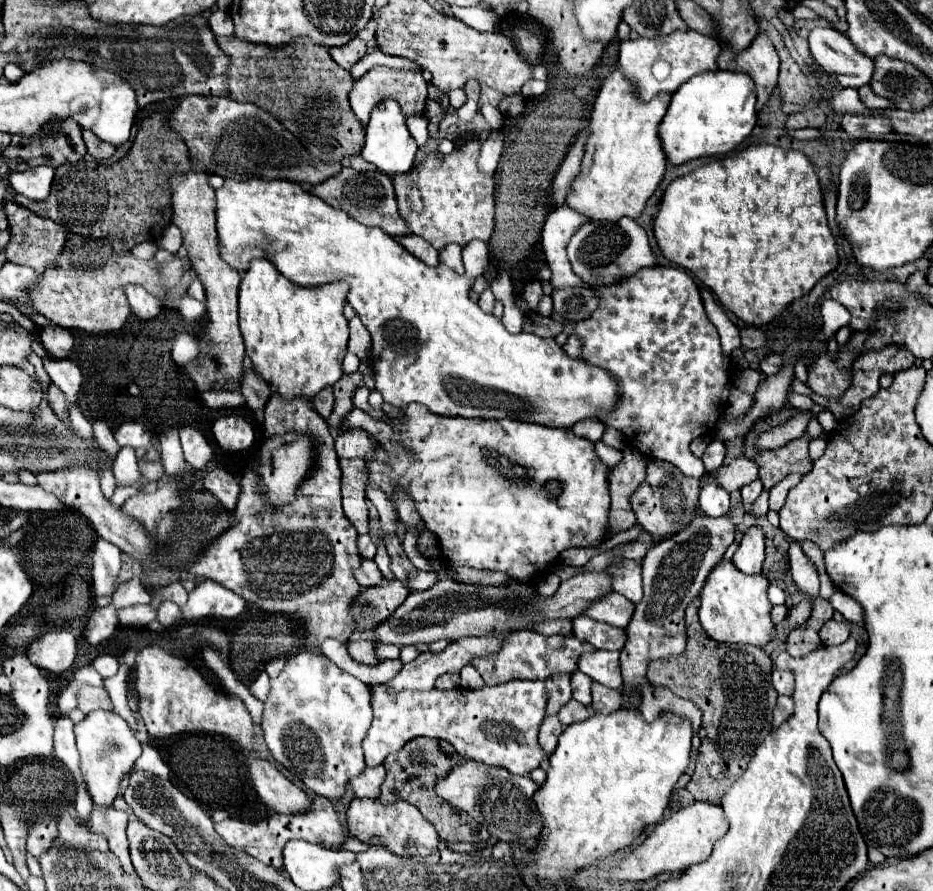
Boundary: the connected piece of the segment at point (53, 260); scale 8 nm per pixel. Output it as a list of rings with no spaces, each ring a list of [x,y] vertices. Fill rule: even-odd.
[[[5,202],[5,214],[9,220],[9,234],[11,234],[11,240],[5,248],[7,260],[13,264],[29,266],[37,272],[45,272],[45,268],[57,266],[57,260],[65,248],[65,242],[69,240],[69,230],[49,218],[41,218],[35,212],[29,212],[27,208],[15,202]]]

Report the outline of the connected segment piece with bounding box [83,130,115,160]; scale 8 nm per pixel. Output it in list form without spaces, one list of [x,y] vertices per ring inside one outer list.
[[[83,130],[83,140],[85,140],[85,144],[87,144],[89,154],[91,154],[93,158],[97,158],[97,160],[107,160],[107,158],[115,152],[113,144],[105,144],[105,142],[99,140],[91,130]]]

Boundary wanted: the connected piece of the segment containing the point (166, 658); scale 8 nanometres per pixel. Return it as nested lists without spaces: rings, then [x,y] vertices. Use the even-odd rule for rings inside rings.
[[[147,646],[137,654],[135,688],[139,692],[139,716],[155,738],[169,738],[185,732],[211,732],[229,736],[245,750],[253,744],[253,722],[243,700],[217,692],[191,664],[171,656],[159,646]]]

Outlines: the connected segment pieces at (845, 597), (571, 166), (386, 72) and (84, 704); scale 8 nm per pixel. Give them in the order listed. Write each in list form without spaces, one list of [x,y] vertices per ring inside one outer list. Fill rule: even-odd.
[[[837,590],[837,592],[831,596],[831,600],[829,600],[829,602],[833,604],[833,608],[835,608],[837,612],[841,612],[841,614],[845,616],[845,620],[849,620],[849,622],[853,622],[853,624],[863,626],[863,622],[865,622],[863,606],[861,606],[855,598],[851,598],[849,594],[845,594],[845,592]]]
[[[583,130],[577,138],[577,142],[571,146],[565,162],[561,164],[555,180],[553,180],[553,202],[559,206],[565,202],[565,196],[569,192],[569,186],[573,182],[573,178],[577,176],[579,172],[579,164],[581,164],[581,158],[583,158],[583,150],[585,150],[585,140],[587,140],[587,130]]]
[[[375,66],[365,76],[355,80],[353,90],[349,92],[351,108],[363,126],[369,122],[369,114],[371,114],[373,106],[387,100],[387,98],[397,100],[401,104],[401,110],[405,116],[423,114],[425,100],[427,100],[427,82],[423,78],[423,72],[421,70],[397,70],[397,68],[387,68],[387,66]]]
[[[85,686],[79,692],[79,710],[81,712],[91,712],[91,710],[113,710],[111,698],[105,688],[95,688],[95,686]]]

